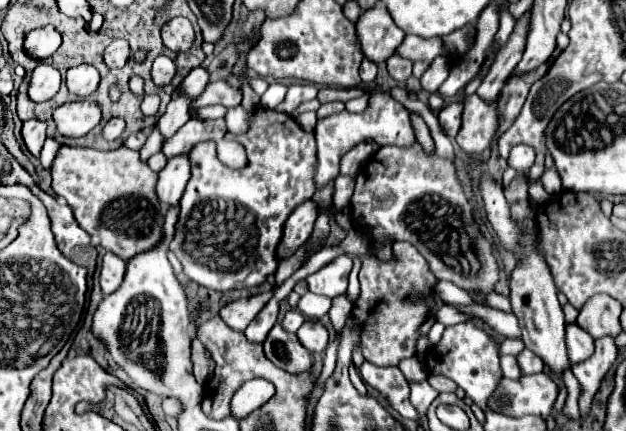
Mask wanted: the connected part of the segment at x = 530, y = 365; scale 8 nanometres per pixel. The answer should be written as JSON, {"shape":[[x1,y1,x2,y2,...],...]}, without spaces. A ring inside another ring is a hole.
{"shape":[[524,348,518,355,516,355,516,361,518,361,518,367,524,375,530,375,534,373,540,373,544,371,545,364,536,357,536,354,532,353,529,349]]}

